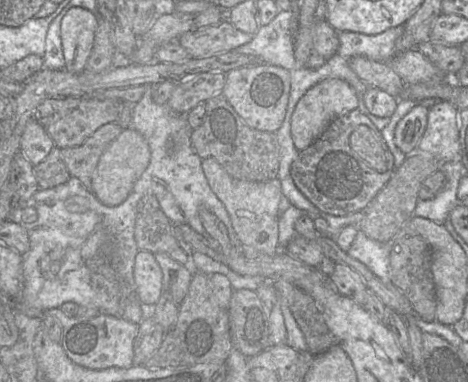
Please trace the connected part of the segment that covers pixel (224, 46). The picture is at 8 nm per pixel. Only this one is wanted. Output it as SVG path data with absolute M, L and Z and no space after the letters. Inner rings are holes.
M222 20L177 38L179 44L192 58L209 57L236 49L249 43L254 33L235 28L228 20Z

